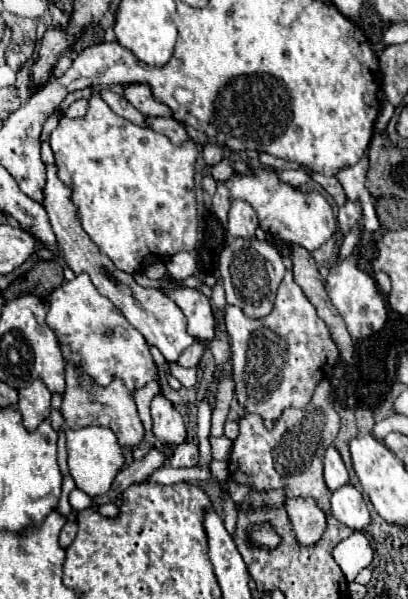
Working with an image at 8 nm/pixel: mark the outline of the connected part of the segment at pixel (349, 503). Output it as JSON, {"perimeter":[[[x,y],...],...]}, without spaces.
{"perimeter":[[[353,484],[337,488],[331,496],[333,516],[353,530],[363,530],[369,524],[369,510],[361,498],[361,492]]]}

